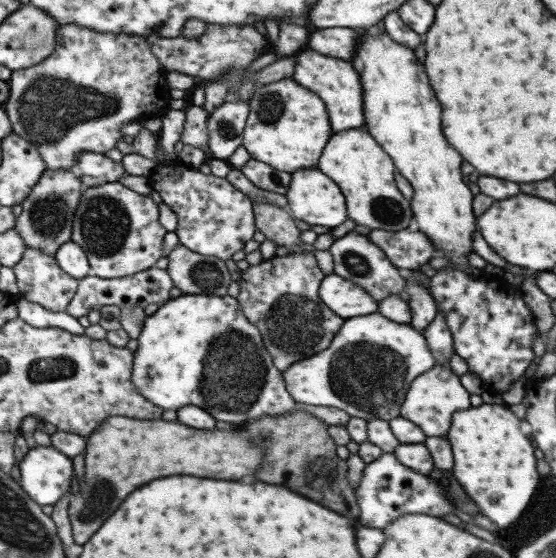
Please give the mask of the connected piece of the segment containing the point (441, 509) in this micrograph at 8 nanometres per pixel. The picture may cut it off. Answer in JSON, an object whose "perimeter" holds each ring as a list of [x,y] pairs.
{"perimeter":[[[382,453],[376,460],[364,465],[354,492],[359,508],[354,522],[381,531],[402,514],[427,514],[442,518],[454,510],[454,504],[444,496],[442,487],[436,481],[401,465],[392,453]]]}

